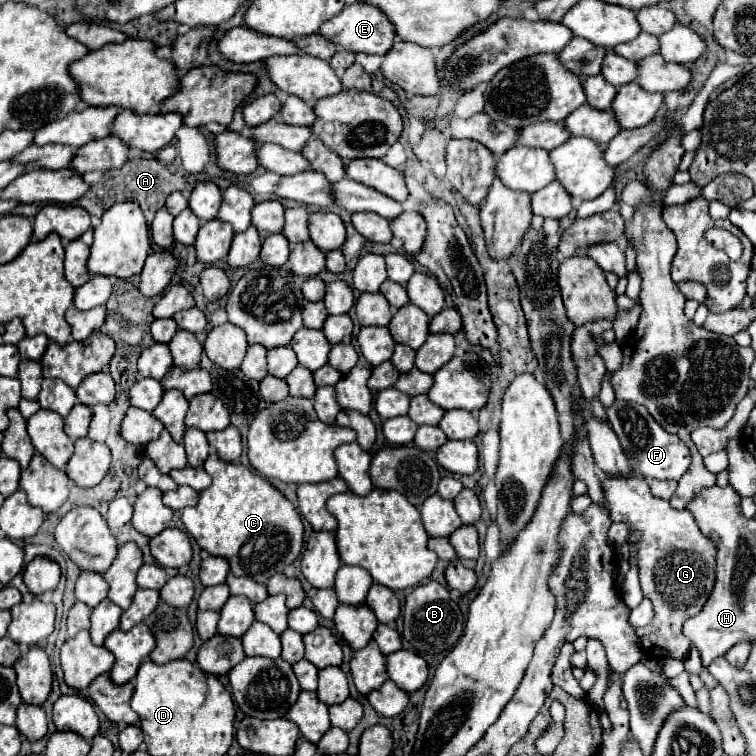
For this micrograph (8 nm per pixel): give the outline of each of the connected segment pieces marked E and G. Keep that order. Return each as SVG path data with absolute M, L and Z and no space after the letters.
M354 2L350 6L346 6L340 14L336 14L334 18L326 20L320 26L320 34L334 44L340 44L344 50L354 52L354 54L386 54L392 46L394 40L394 30L392 24L388 22L388 18L384 18L384 14L380 14L380 10L376 10L376 6L368 6L364 2Z
M604 476L602 492L610 508L610 518L628 524L630 538L640 532L640 542L636 544L640 584L644 596L654 604L654 620L644 628L636 628L636 636L644 652L652 652L656 658L672 656L684 660L690 642L682 634L682 624L698 614L712 594L716 582L716 544L698 530L688 510L674 510L668 500L652 496L640 476Z

